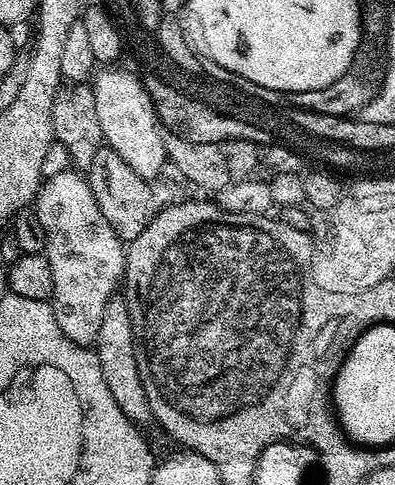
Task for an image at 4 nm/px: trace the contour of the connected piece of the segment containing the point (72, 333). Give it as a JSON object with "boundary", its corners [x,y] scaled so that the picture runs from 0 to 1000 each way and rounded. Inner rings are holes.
{"boundary":[[[190,348],[152,351],[104,381],[86,431],[116,476],[114,518],[137,569],[127,629],[157,685],[182,705],[225,711],[256,674],[258,643],[314,569],[316,501],[304,497],[228,396],[223,369]]]}

